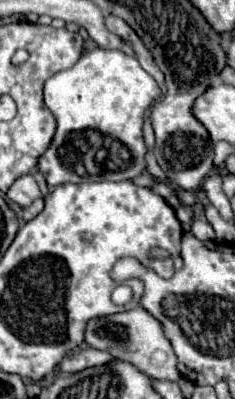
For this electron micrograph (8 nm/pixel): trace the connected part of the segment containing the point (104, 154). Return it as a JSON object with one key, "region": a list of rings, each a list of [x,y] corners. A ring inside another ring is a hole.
{"region":[[[105,48],[85,52],[69,70],[53,74],[45,82],[45,106],[57,120],[57,132],[39,158],[37,172],[45,176],[49,186],[137,178],[147,168],[143,114],[159,94],[161,88],[153,76],[133,56]]]}

